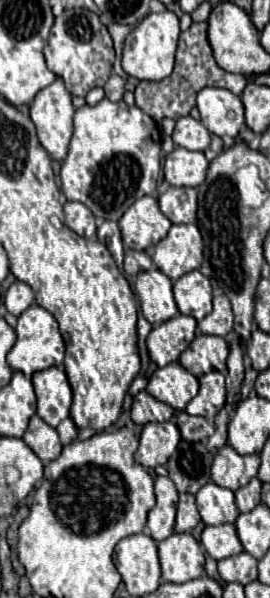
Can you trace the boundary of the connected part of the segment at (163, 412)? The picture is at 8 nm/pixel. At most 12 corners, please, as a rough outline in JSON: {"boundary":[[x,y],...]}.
{"boundary":[[145,390],[133,396],[135,424],[165,422],[175,410]]}

